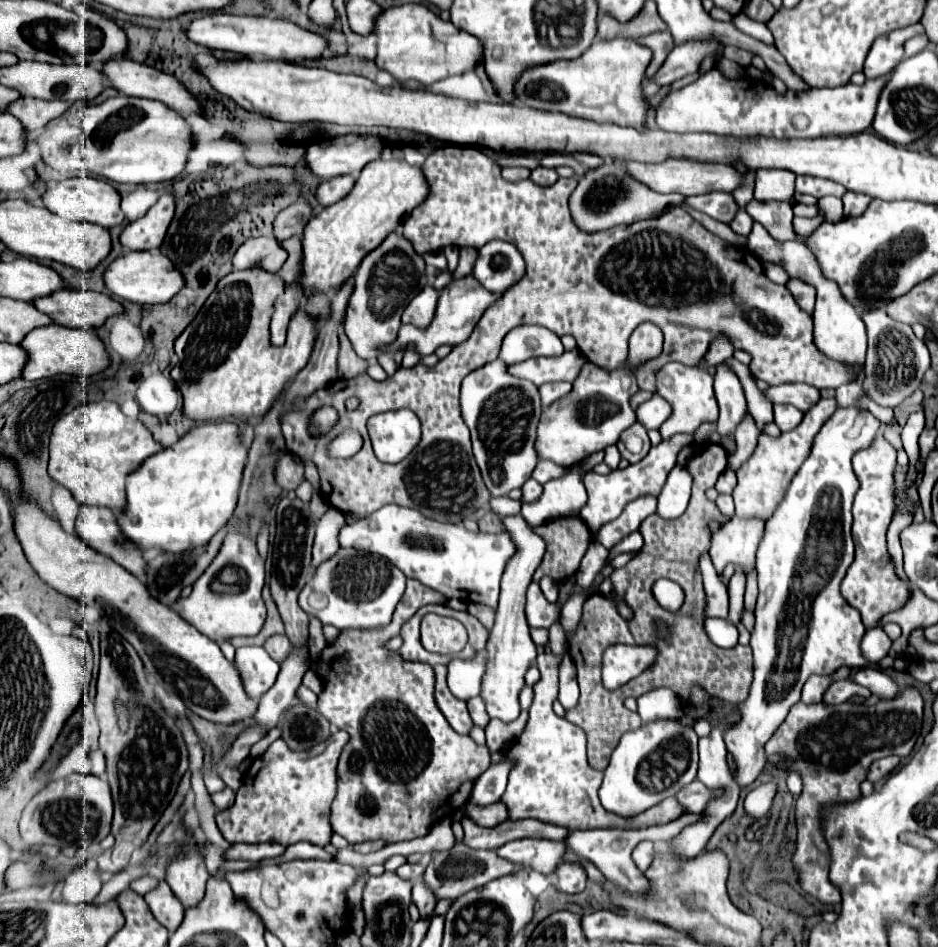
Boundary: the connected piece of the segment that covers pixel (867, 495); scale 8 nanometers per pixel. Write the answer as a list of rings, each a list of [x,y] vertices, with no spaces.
[[[881,433],[875,435],[873,443],[867,449],[861,449],[853,455],[853,471],[861,483],[853,503],[855,561],[847,569],[847,575],[841,583],[841,595],[851,607],[855,607],[861,613],[867,629],[879,627],[883,615],[903,609],[911,597],[907,583],[895,573],[895,563],[887,551],[887,529],[895,515],[895,501],[897,505],[901,505],[903,501],[901,487],[907,475],[907,469],[897,467],[897,477],[895,477],[895,467],[897,467],[897,451]]]

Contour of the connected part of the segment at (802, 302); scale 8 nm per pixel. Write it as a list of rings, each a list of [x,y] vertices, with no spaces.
[[[793,279],[789,281],[787,287],[789,287],[789,291],[793,293],[797,305],[799,305],[805,313],[813,315],[813,307],[815,307],[815,289],[813,289],[811,285],[803,283],[803,281],[793,281]]]

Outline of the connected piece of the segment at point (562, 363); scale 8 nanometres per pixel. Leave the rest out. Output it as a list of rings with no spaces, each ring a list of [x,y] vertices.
[[[565,351],[559,357],[535,357],[527,359],[523,363],[511,365],[509,375],[517,379],[527,379],[535,387],[541,387],[543,383],[553,381],[575,381],[581,367],[585,365],[585,357],[581,351]]]

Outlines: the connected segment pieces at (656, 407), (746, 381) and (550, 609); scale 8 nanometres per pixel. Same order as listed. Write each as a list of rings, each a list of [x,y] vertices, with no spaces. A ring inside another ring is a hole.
[[[653,395],[649,401],[641,403],[635,409],[637,423],[641,423],[647,431],[659,429],[665,423],[665,419],[669,419],[669,413],[673,413],[673,407],[659,395]]]
[[[727,359],[725,361],[727,367],[733,369],[733,373],[741,379],[741,385],[745,389],[745,397],[747,397],[747,405],[749,405],[749,413],[753,415],[759,431],[763,433],[763,425],[773,423],[773,405],[761,395],[761,391],[757,389],[751,373],[747,373],[747,365],[739,363],[737,359]]]
[[[531,583],[527,589],[527,605],[525,605],[525,615],[529,627],[541,627],[549,629],[553,623],[559,619],[559,603],[549,603],[545,595],[539,589],[539,583]]]

